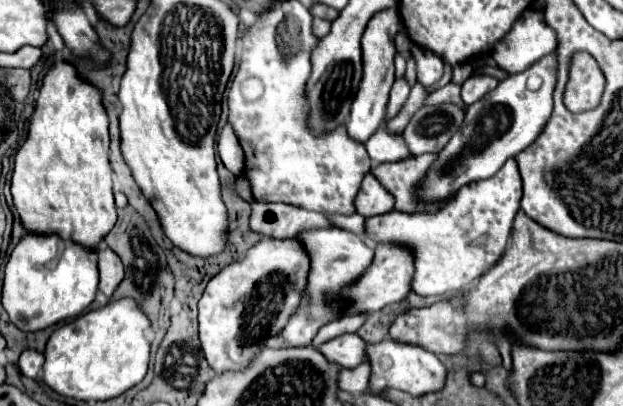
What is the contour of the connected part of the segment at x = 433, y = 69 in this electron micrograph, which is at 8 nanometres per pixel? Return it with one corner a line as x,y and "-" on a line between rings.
412,44
412,54
416,56
416,80
424,86
436,84
444,74
444,64
438,62
432,52
422,52
416,44

